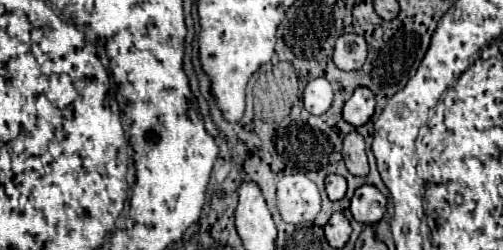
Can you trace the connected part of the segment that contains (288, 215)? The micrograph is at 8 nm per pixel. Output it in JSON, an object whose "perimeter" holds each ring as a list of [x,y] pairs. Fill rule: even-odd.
{"perimeter":[[[303,173],[285,175],[277,183],[277,207],[287,223],[309,223],[321,211],[317,185]]]}

